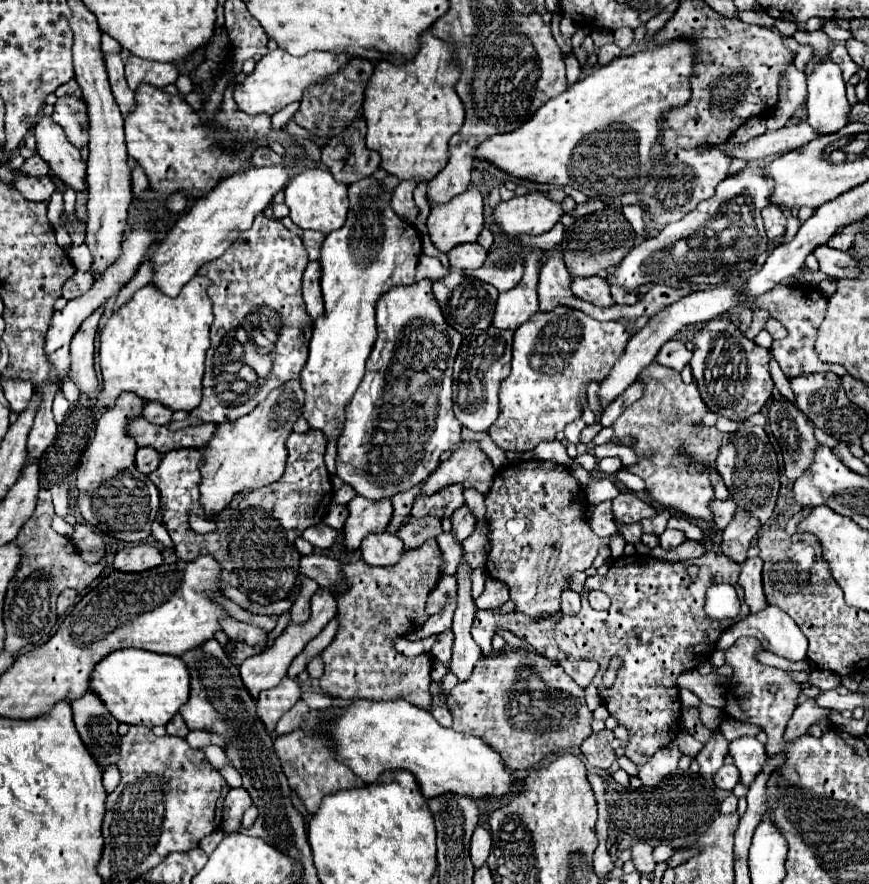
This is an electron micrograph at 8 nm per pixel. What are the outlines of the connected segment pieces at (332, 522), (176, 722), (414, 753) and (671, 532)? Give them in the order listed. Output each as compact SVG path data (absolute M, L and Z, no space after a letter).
M333 505L331 509L329 509L329 515L325 517L325 523L329 525L329 527L333 527L335 531L343 531L343 525L345 525L345 519L347 519L347 515L349 515L349 511L347 511L347 507L339 507L339 505Z
M179 713L167 723L167 733L169 733L169 735L177 735L177 737L185 737L185 735L189 733L189 729L185 727L185 721L181 719Z
M357 699L343 709L343 715L329 723L337 759L365 783L377 783L387 771L411 771L427 799L455 793L469 799L503 799L513 791L517 777L501 755L483 739L441 727L435 717L403 699L367 701Z
M665 529L665 533L663 533L659 539L661 539L661 547L663 547L663 549L675 549L675 547L679 547L687 537L685 537L685 533L679 531L679 529Z

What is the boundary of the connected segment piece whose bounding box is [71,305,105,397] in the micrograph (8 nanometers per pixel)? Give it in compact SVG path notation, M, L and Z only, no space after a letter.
M105 305L97 309L89 319L83 321L79 331L75 333L71 341L71 379L75 379L77 387L87 397L97 397L99 393L99 381L95 375L95 335L99 329L99 321L103 317Z

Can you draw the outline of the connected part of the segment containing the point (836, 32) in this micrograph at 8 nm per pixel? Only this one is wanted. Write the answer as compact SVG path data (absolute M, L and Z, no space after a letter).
M827 20L822 29L832 40L845 42L852 38L850 30L840 28L835 21Z

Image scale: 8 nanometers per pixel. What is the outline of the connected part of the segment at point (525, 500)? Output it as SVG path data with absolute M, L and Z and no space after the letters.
M517 461L499 469L485 505L491 545L485 569L509 585L515 611L533 619L557 613L561 593L569 589L567 577L591 567L599 549L609 545L585 521L585 493L571 471L551 461Z

